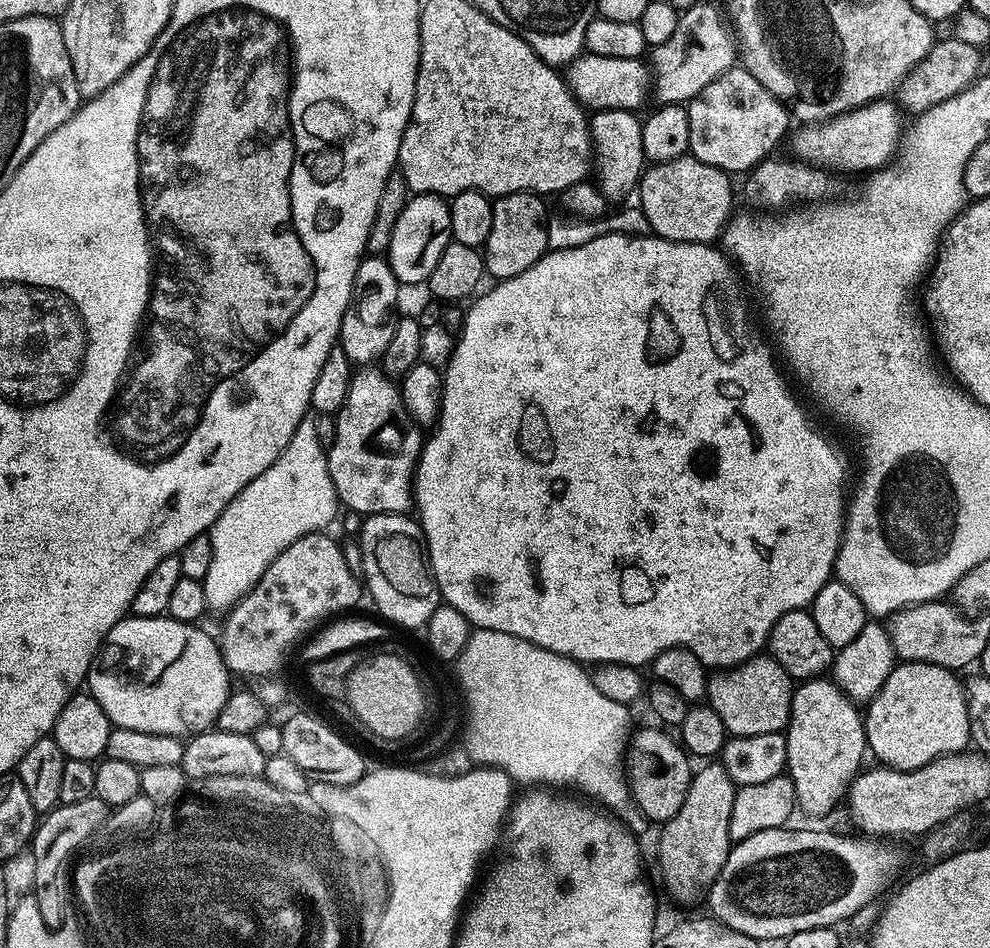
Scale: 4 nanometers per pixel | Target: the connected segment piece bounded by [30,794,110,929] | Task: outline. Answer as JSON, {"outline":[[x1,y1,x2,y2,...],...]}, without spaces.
{"outline":[[94,794,82,802,70,802,60,804,47,813,37,823,30,841,32,857,36,859,36,883,34,885,34,903,37,912,42,914,42,922,50,929,58,928,66,919,66,907,64,908,64,892,60,888,52,888,56,879,60,876,60,867,64,859,79,846,83,840,91,838,103,825,110,815,107,804,103,804]]}

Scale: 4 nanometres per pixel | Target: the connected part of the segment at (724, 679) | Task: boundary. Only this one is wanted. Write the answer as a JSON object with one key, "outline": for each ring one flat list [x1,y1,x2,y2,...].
{"outline":[[771,655,753,656,744,664,716,670,709,675,706,703,722,718,733,736,784,732,790,719,794,681,788,671]]}

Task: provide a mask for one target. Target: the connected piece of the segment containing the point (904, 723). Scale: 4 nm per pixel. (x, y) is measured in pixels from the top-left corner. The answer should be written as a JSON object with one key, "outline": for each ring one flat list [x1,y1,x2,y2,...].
{"outline":[[926,662,897,663,882,690,867,701,863,713,867,751,871,755,873,752,883,767,899,772,918,770,939,756,949,756,969,747,972,735,968,707,962,680,956,676,959,675,951,668]]}

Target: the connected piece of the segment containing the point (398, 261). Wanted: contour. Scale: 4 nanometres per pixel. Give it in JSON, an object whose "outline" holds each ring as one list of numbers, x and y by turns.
{"outline":[[416,194,409,199,402,214,398,214,398,222,394,222,386,259,401,285,423,285,430,278,430,270,434,270,438,258,442,258,442,250,452,241,449,201,443,196]]}

